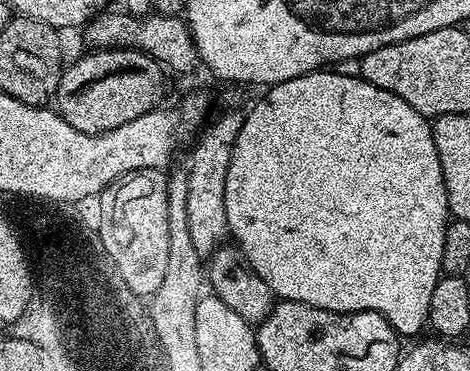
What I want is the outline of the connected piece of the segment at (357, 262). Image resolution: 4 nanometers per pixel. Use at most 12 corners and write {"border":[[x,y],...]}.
{"border":[[332,69],[245,112],[233,242],[279,300],[430,321],[431,124]]}

